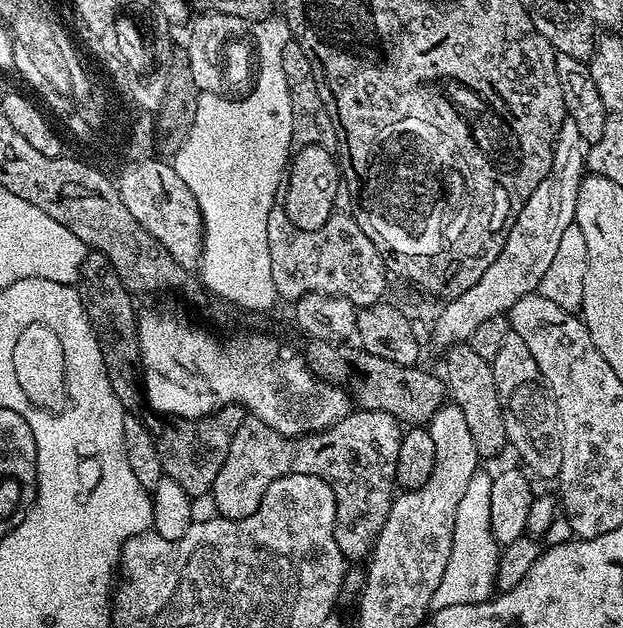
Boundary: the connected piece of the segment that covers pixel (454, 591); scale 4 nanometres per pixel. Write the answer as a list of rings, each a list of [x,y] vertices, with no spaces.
[[[480,470],[469,478],[469,487],[457,506],[457,518],[453,526],[453,546],[445,574],[433,590],[431,608],[461,606],[462,604],[480,604],[482,600],[492,599],[497,588],[499,574],[499,557],[501,546],[495,540],[491,529],[489,498],[493,498],[493,476],[486,470]]]

